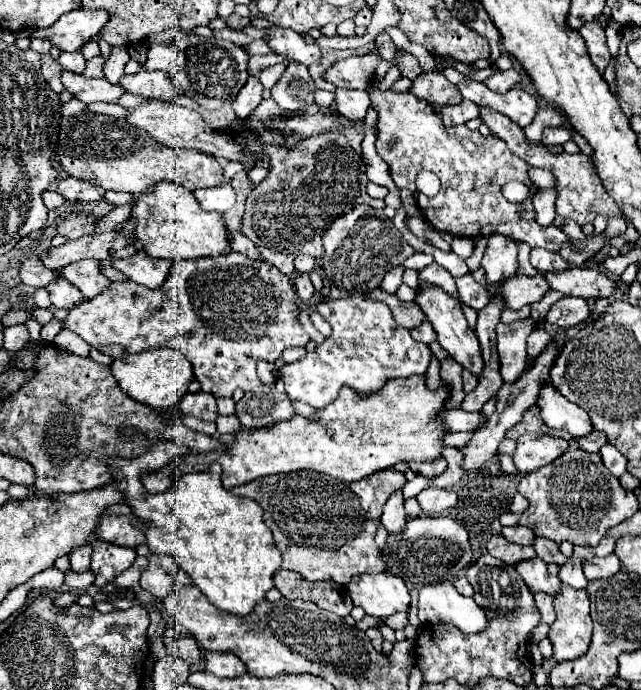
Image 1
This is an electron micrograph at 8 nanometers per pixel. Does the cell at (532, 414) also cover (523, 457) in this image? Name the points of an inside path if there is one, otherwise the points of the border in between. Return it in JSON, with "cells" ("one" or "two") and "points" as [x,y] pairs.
{"cells":"two","points":[[516,441],[517,438],[519,438],[519,436],[523,436],[523,434],[528,433],[550,434],[551,436],[564,438],[565,440],[568,440]]}

